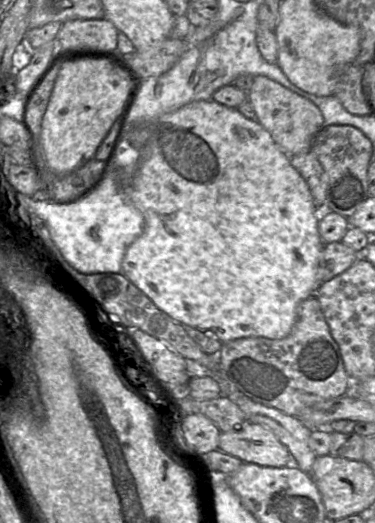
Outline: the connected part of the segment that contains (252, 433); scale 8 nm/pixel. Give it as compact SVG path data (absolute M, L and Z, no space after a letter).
M249 421L232 431L221 432L218 449L243 463L281 468L292 464L287 448L268 428Z

